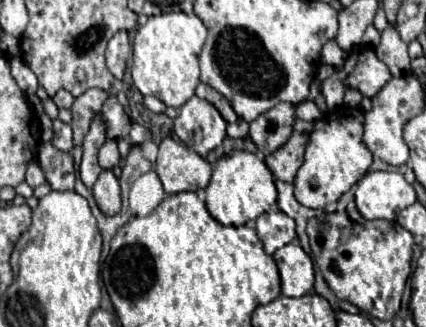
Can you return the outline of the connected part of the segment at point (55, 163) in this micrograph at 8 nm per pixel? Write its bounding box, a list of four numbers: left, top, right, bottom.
[38,142,76,190]

